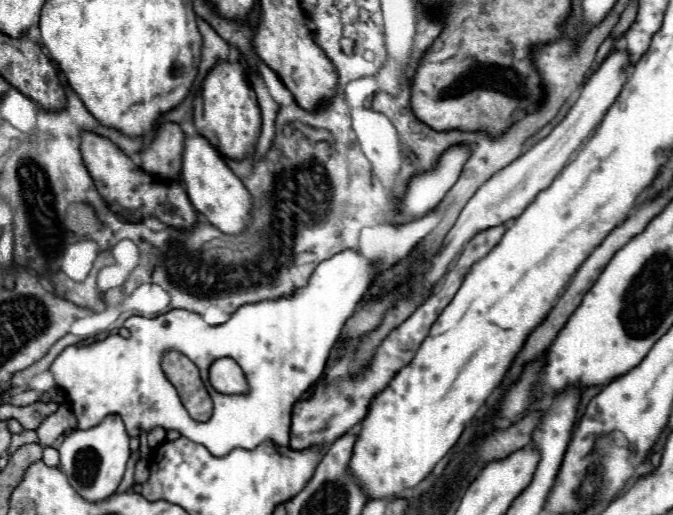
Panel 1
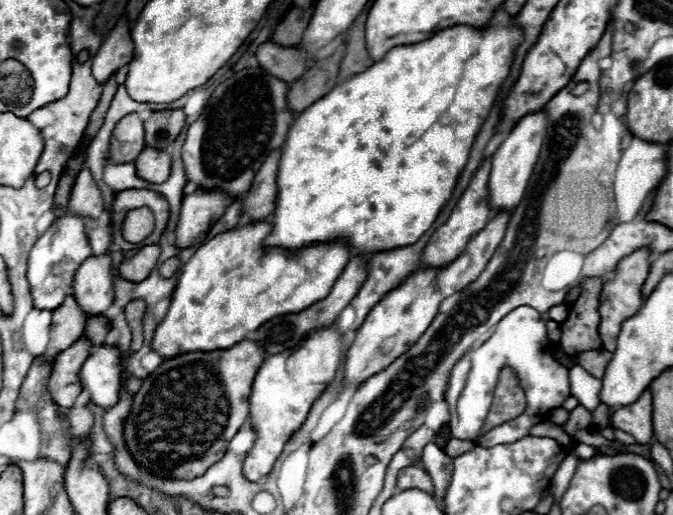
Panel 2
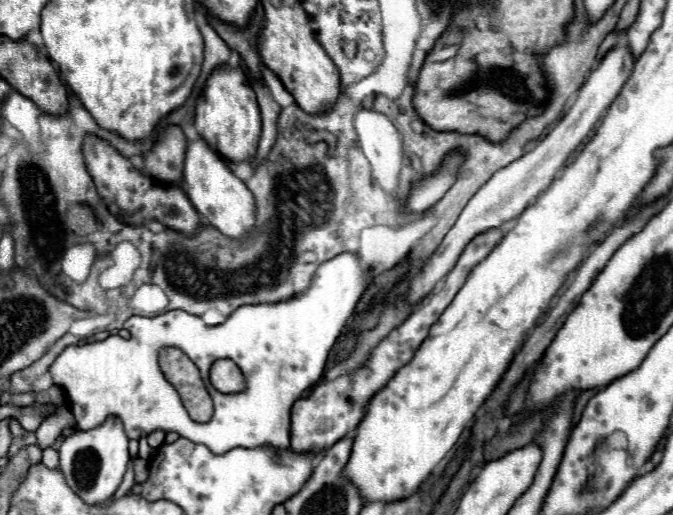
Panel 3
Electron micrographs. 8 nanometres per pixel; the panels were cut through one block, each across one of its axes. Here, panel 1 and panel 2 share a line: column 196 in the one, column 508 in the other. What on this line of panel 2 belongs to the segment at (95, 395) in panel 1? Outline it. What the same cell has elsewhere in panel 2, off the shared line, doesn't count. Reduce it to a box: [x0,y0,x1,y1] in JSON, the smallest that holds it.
[446,306,570,448]

